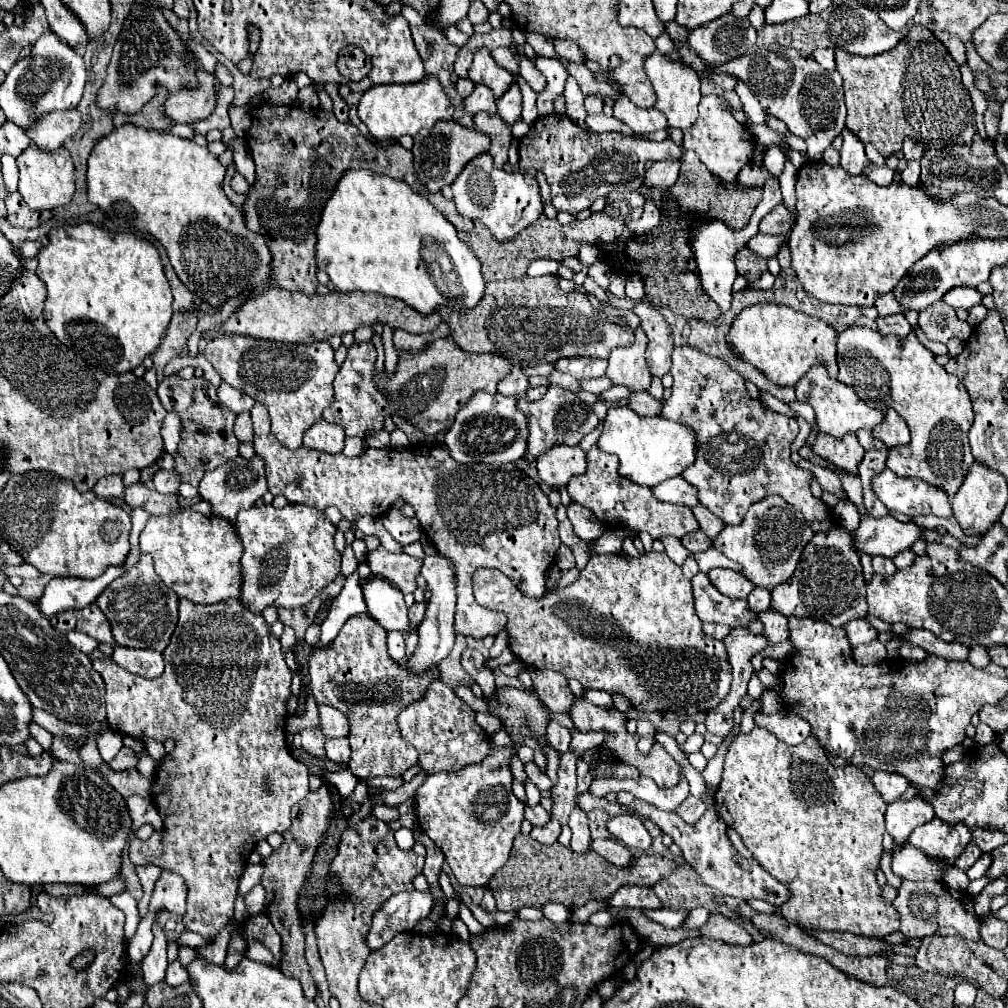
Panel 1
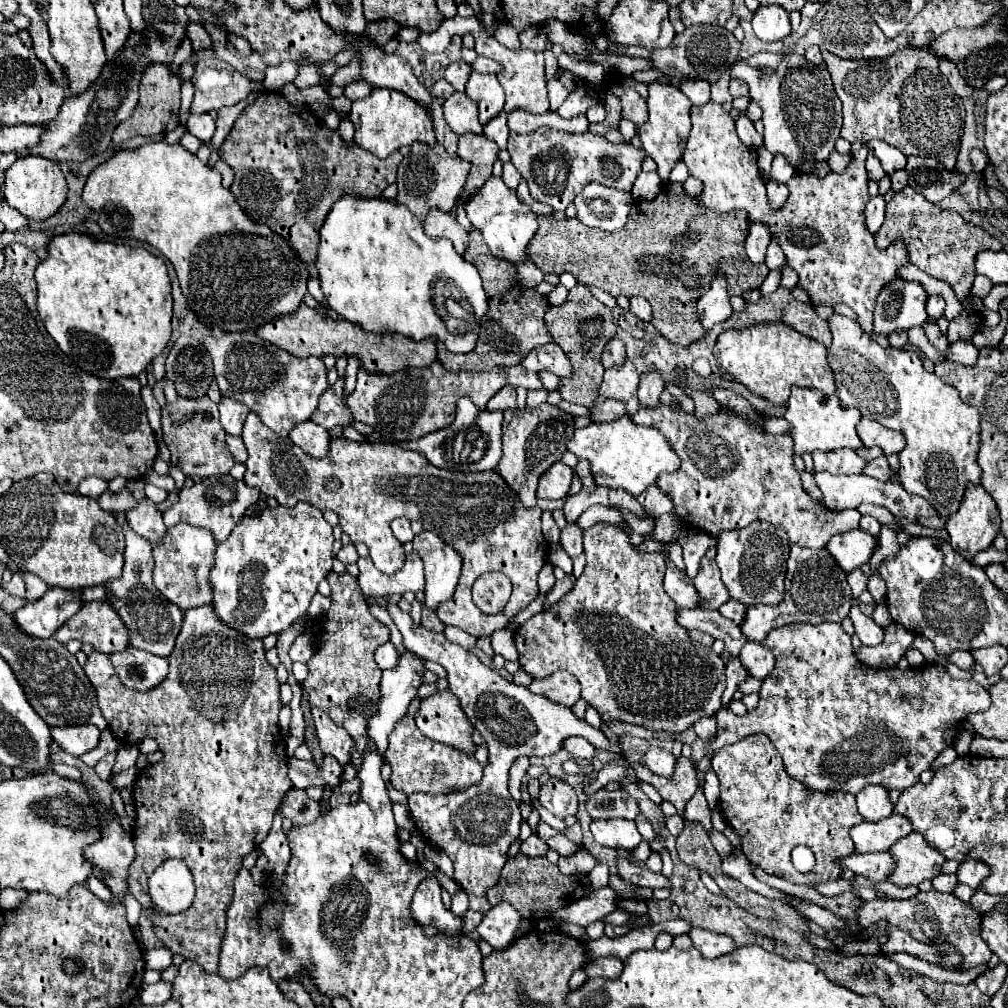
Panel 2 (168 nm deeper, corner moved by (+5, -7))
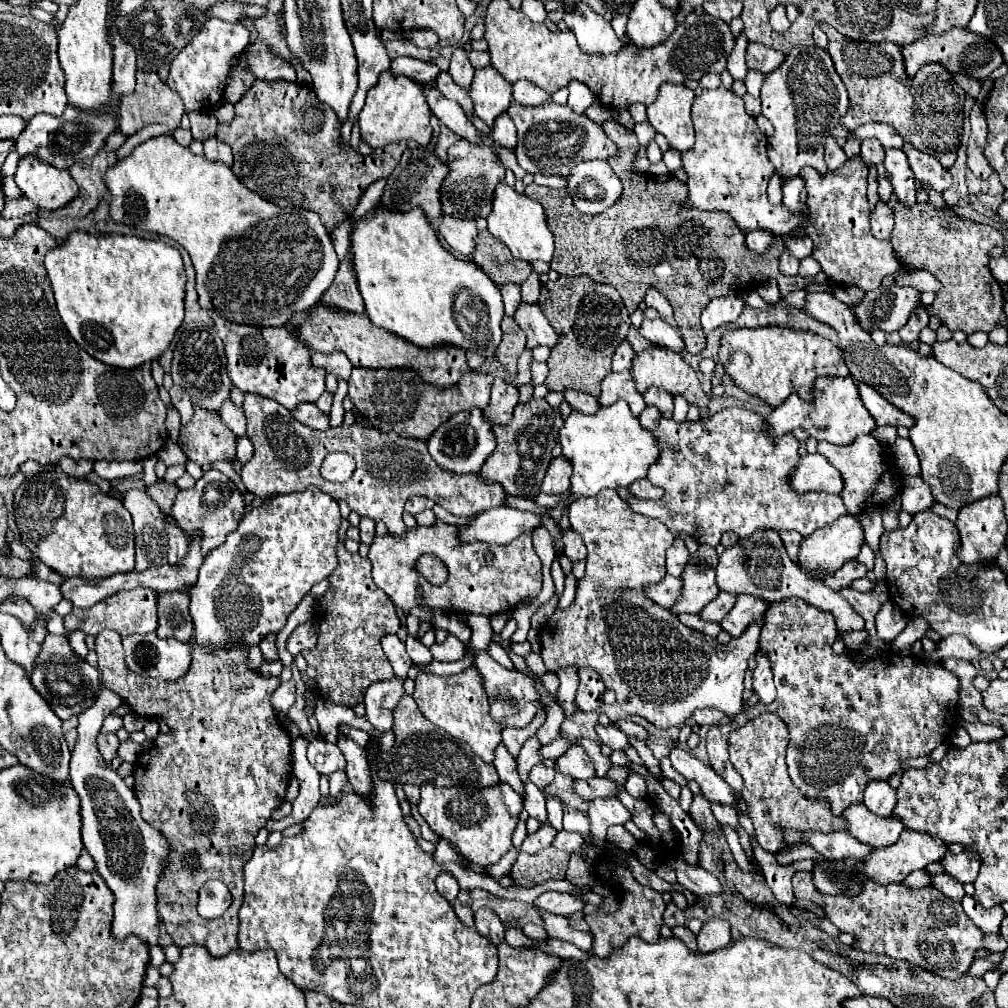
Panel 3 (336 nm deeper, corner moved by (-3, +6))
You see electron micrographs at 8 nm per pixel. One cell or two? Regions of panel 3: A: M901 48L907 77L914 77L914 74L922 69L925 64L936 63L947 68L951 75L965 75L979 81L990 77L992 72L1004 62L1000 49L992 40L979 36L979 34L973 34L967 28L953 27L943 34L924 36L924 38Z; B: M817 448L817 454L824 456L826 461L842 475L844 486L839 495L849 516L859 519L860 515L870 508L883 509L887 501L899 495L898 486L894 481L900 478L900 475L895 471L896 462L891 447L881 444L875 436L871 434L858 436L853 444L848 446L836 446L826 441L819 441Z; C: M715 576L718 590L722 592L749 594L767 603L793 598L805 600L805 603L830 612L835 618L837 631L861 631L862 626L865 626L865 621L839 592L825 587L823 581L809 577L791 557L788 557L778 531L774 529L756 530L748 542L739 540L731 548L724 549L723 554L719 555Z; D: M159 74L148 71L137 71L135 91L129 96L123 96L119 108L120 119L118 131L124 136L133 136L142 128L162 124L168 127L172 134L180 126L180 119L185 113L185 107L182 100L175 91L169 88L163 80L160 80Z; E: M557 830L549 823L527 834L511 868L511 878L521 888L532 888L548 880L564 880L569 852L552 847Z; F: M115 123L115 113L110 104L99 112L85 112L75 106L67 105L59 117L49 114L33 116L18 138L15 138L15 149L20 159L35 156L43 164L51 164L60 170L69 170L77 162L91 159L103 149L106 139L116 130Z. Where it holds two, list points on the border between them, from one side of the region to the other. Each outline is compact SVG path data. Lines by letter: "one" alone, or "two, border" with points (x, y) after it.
A: one
B: one
C: one
D: one
E: two, border (551, 845), (539, 849), (535, 853), (520, 852)
F: one

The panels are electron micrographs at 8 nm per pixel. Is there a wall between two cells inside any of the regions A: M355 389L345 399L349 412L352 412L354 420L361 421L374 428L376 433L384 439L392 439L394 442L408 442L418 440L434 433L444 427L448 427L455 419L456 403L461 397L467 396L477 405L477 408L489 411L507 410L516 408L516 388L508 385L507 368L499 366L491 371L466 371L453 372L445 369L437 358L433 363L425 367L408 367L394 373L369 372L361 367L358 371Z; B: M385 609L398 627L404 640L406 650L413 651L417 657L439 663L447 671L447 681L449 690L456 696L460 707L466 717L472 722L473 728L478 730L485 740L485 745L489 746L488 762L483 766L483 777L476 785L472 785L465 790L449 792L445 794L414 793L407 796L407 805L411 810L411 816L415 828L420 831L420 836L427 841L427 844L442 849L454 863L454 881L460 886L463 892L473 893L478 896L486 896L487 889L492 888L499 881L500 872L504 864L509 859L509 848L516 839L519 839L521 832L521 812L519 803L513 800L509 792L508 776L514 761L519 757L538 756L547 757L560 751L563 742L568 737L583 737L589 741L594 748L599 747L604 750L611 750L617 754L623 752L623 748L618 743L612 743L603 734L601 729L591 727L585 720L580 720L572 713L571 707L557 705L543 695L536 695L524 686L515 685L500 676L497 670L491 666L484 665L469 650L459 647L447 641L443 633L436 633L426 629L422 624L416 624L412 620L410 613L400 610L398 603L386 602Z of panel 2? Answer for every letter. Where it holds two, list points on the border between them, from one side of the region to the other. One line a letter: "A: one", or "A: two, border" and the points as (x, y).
A: two, border (508, 385), (504, 385), (485, 404), (486, 407)
B: one

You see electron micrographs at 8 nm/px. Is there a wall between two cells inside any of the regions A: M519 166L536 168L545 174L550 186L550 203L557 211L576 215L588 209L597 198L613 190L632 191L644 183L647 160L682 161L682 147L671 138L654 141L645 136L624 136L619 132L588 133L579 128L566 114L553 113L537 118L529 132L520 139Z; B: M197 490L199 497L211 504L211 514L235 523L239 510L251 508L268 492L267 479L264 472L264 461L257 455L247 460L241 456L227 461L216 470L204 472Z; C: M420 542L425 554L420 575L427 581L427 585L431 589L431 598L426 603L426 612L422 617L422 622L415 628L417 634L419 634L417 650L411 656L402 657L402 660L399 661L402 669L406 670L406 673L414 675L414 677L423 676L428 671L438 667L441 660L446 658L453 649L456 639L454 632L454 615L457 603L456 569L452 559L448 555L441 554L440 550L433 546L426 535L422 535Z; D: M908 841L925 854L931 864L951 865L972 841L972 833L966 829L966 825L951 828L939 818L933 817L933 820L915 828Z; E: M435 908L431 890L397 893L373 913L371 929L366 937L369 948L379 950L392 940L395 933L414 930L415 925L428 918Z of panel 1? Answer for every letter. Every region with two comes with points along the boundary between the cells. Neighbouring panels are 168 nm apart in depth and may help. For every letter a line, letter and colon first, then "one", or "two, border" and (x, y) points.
A: one
B: one
C: one
D: one
E: one

